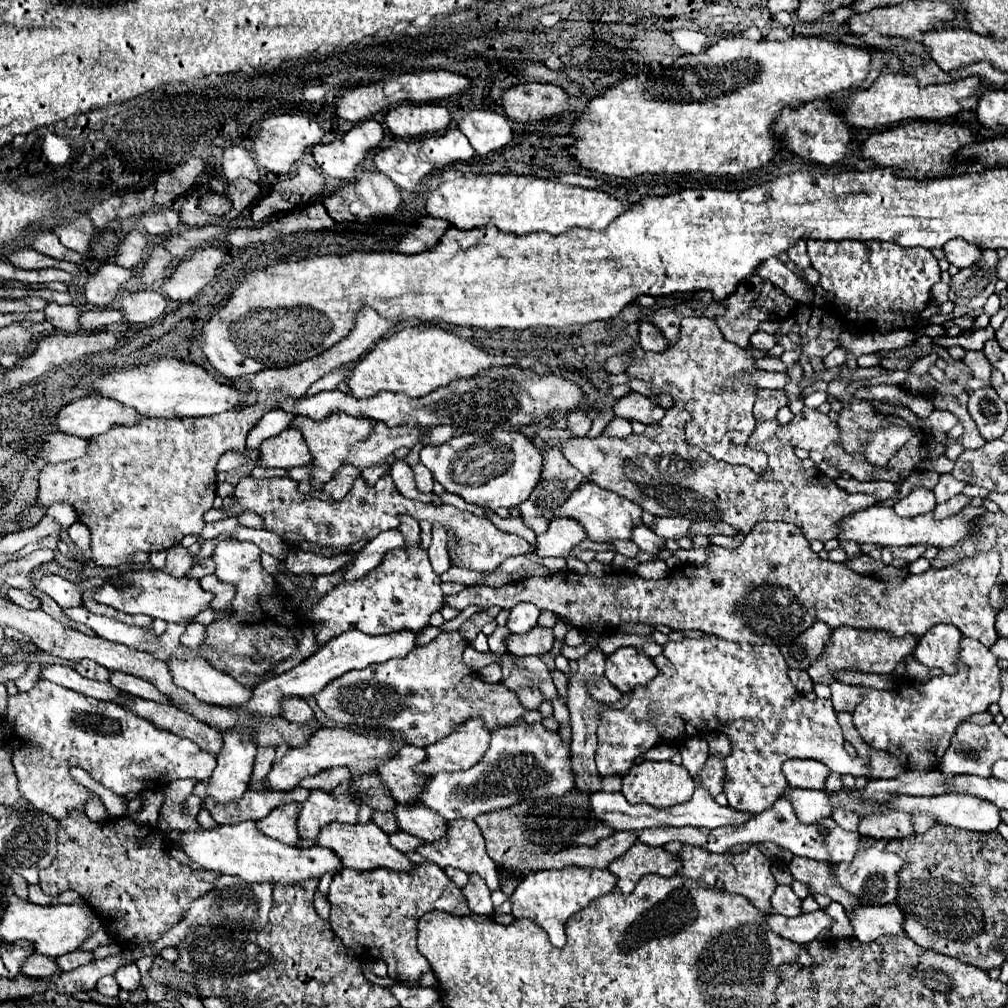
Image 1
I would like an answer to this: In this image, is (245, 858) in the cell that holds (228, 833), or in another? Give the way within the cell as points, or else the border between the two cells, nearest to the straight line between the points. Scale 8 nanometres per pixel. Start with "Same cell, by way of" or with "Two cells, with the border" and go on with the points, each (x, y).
Same cell, by way of (242, 843)

